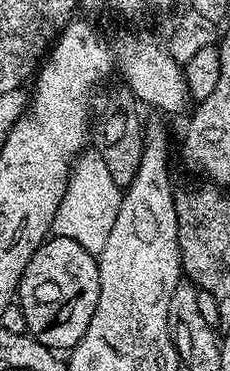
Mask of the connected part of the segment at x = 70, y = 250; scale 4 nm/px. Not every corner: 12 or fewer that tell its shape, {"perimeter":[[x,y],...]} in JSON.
{"perimeter":[[43,241],[18,280],[26,333],[55,351],[84,339],[97,256]]}

